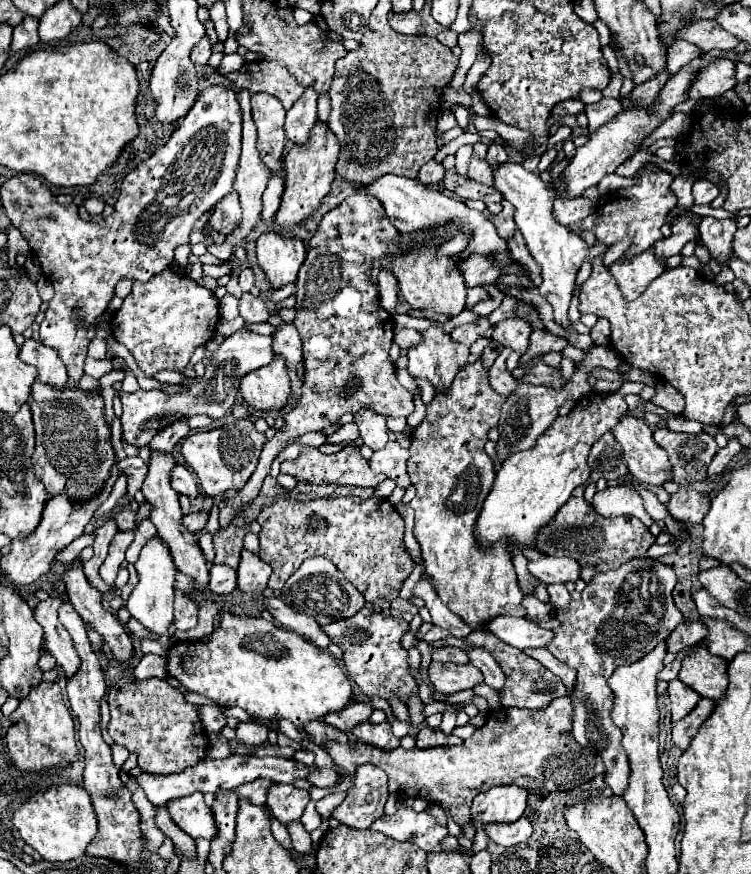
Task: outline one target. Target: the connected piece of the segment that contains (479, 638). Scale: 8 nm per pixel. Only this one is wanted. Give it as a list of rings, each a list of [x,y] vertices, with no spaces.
[[[473,630],[467,638],[447,636],[445,640],[431,642],[431,648],[441,648],[441,646],[457,646],[457,648],[461,648],[461,650],[467,650],[467,646],[475,646],[475,648],[489,650],[489,654],[499,662],[499,666],[501,666],[501,670],[503,670],[503,674],[505,674],[505,686],[503,686],[503,690],[499,692],[499,702],[501,702],[501,706],[505,706],[505,708],[517,706],[517,708],[541,710],[543,706],[539,706],[539,702],[541,702],[541,704],[547,704],[547,702],[553,702],[555,698],[567,694],[565,684],[563,684],[555,674],[551,674],[547,668],[543,668],[541,662],[525,656],[521,650],[515,650],[513,646],[507,646],[505,642],[501,642],[499,638],[495,638],[495,636],[493,636],[491,632],[487,632],[487,630]]]

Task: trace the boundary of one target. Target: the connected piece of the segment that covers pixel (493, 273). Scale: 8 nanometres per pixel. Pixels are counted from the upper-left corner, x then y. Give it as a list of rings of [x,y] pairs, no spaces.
[[[473,254],[467,262],[461,262],[461,274],[465,276],[469,288],[479,284],[495,284],[501,276],[505,276],[501,270],[495,270],[487,258],[479,258],[477,254]]]

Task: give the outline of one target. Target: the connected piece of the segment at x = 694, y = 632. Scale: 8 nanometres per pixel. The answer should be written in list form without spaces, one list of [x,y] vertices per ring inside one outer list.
[[[695,620],[695,622],[683,622],[683,626],[677,626],[673,630],[673,634],[665,640],[667,644],[667,650],[677,654],[681,652],[683,648],[689,648],[689,646],[695,646],[699,644],[703,638],[707,636],[707,628],[703,626],[703,622]]]

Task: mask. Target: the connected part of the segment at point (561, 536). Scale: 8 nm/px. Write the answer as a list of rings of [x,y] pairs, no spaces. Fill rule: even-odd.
[[[577,486],[575,494],[563,504],[563,510],[555,514],[549,526],[539,530],[539,542],[535,544],[539,552],[547,556],[569,556],[575,558],[581,566],[581,578],[591,582],[591,578],[599,572],[615,570],[631,558],[645,556],[647,548],[655,542],[655,536],[649,528],[639,522],[635,516],[619,516],[619,518],[603,518],[595,512],[595,508],[583,498],[585,486]]]

